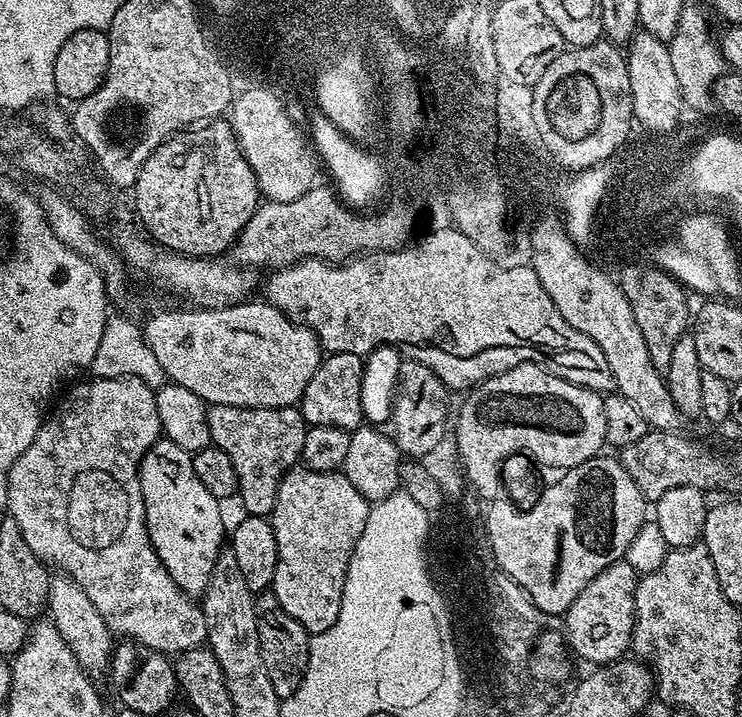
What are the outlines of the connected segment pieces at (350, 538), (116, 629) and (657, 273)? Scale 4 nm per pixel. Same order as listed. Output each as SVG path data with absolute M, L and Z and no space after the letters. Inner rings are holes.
M293 466L282 478L274 502L270 523L278 542L278 566L270 591L277 596L281 609L301 624L309 634L325 632L334 626L342 606L346 570L354 546L366 526L370 501L348 480L344 472L315 472L313 468Z
M97 376L89 379L81 379L76 382L81 382L81 384L73 383L71 385L73 388L64 397L62 397L63 395L59 397L59 400L61 399L60 405L53 412L51 409L47 413L38 434L34 434L34 442L30 442L30 446L26 446L26 450L18 458L18 462L14 462L14 466L8 471L7 511L14 518L14 522L18 522L18 530L22 530L22 538L26 538L26 546L30 546L30 550L34 550L34 554L39 560L44 561L45 565L52 566L52 563L56 563L60 567L57 569L63 575L76 582L86 592L86 598L90 598L90 602L94 602L94 610L98 610L98 614L102 614L102 618L108 624L108 629L117 637L135 640L137 644L153 648L165 654L179 654L191 648L199 648L208 639L203 607L195 599L188 597L174 583L165 568L154 566L153 557L147 547L144 547L145 549L124 548L128 544L127 538L124 537L124 527L128 524L128 500L133 499L135 501L138 496L140 460L150 450L150 446L154 446L162 436L158 406L156 405L156 393L142 378L136 376Z
M636 264L618 276L618 283L622 294L626 294L626 302L630 302L630 310L634 310L634 322L638 322L638 330L642 330L642 339L646 341L646 350L650 353L650 362L654 362L654 370L662 374L667 372L675 343L690 328L689 293L679 281L655 266L643 268Z

